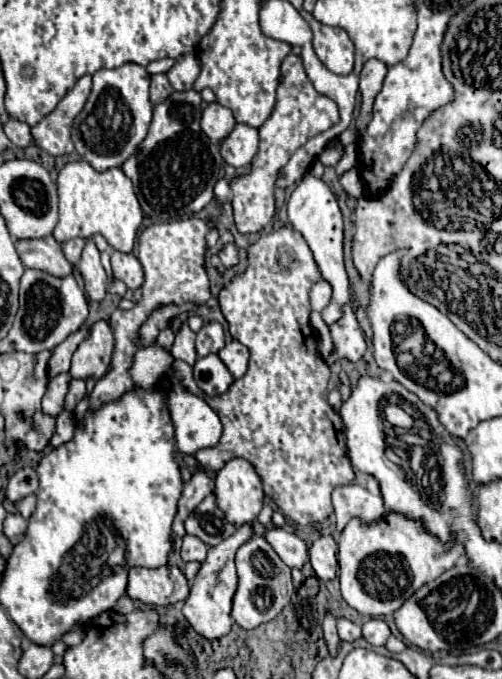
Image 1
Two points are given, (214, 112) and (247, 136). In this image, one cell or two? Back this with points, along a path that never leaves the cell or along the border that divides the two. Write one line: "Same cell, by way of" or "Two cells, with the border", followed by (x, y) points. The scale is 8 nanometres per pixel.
Two cells, with the border (218, 148), (220, 146), (220, 142), (223, 142), (224, 138), (228, 137), (228, 134), (231, 133), (232, 128), (236, 126), (236, 123)

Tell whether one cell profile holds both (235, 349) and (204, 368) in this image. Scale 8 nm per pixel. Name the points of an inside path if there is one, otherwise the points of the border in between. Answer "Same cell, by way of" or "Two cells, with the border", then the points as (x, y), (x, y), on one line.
Two cells, with the border (218, 354), (234, 379)

